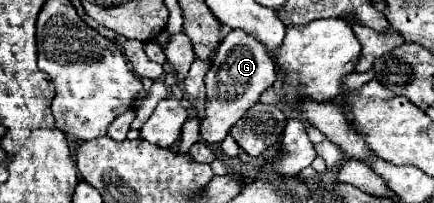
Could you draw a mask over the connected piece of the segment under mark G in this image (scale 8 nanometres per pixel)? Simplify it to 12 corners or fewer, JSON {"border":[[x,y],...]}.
{"border":[[232,30],[204,78],[206,144],[276,82],[256,38]]}

